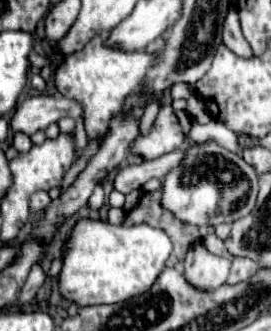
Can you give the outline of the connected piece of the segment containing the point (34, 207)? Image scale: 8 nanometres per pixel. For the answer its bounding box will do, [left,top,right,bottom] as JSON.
[31,191,51,211]

